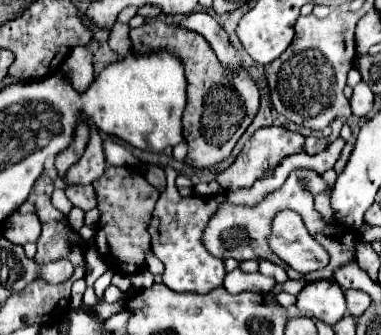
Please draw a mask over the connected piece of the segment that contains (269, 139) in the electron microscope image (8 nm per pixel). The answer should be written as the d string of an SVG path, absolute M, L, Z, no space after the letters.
M262 127L244 145L244 149L238 155L238 159L234 161L234 165L218 175L218 183L222 185L222 189L250 187L254 179L262 177L262 173L266 173L266 169L272 169L272 165L276 165L282 157L286 157L286 153L302 151L302 145L304 145L304 137L300 133L292 133L292 131L284 129L284 127Z

